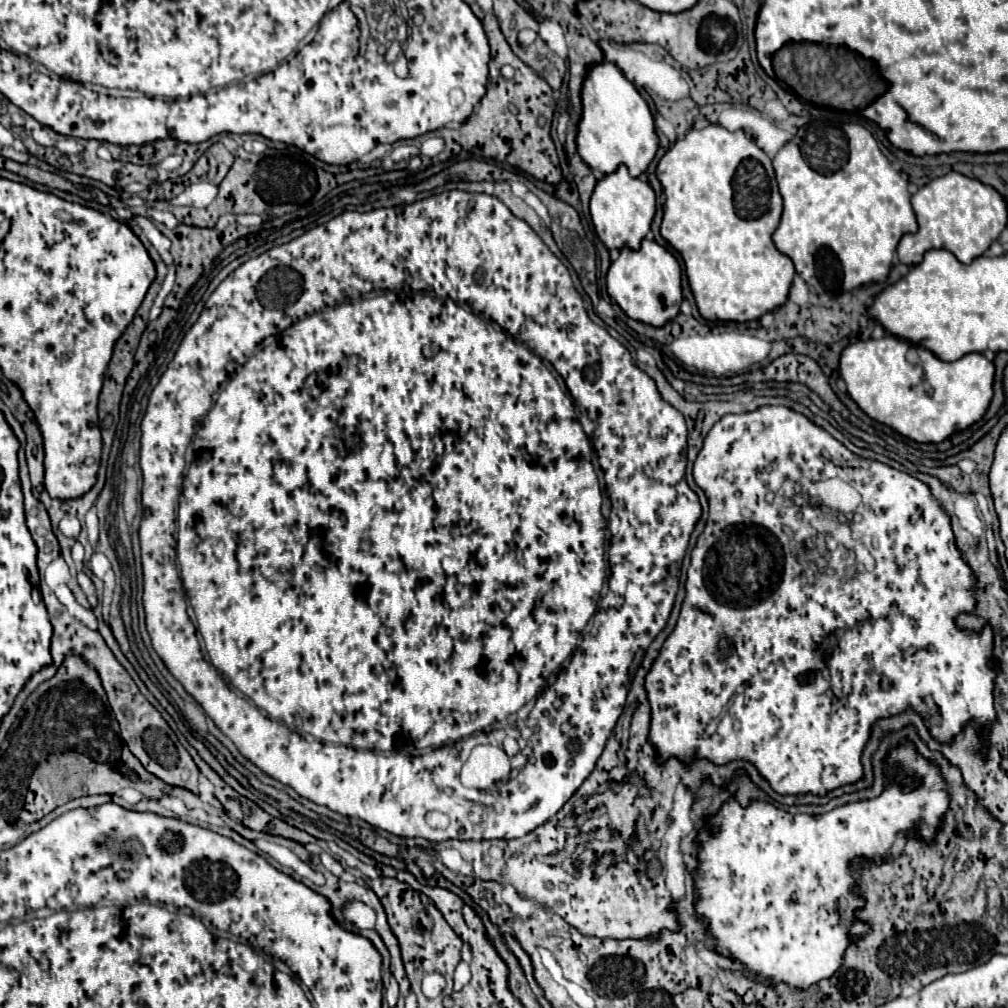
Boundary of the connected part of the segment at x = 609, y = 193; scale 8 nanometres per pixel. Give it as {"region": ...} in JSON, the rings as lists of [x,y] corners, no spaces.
{"region":[[[619,165],[617,171],[605,175],[597,181],[591,195],[591,221],[595,233],[605,243],[607,249],[621,249],[629,245],[639,249],[641,239],[647,235],[655,215],[655,193],[645,179],[631,177],[625,165]]]}

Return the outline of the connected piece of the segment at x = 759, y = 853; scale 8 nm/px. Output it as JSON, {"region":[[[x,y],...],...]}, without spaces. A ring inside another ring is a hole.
{"region":[[[911,743],[891,751],[889,761],[903,765],[905,773],[917,773],[923,777],[923,787],[911,793],[901,793],[897,787],[889,787],[873,801],[849,803],[819,817],[791,815],[761,801],[753,801],[747,809],[741,809],[735,801],[729,801],[709,821],[707,829],[699,833],[703,851],[699,853],[701,865],[697,873],[703,873],[705,879],[695,883],[697,913],[709,921],[711,935],[723,951],[731,953],[733,961],[747,965],[751,973],[757,973],[769,983],[785,981],[803,989],[823,977],[831,977],[841,967],[845,947],[849,945],[847,935],[861,937],[869,931],[867,925],[855,921],[855,909],[863,903],[851,891],[855,879],[849,871],[849,861],[855,855],[867,855],[875,857],[875,861],[883,861],[895,835],[915,825],[919,825],[921,837],[931,841],[949,805],[947,785],[937,767],[919,757]],[[711,829],[715,835],[709,835]]]}

